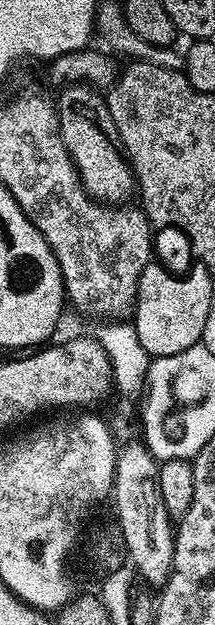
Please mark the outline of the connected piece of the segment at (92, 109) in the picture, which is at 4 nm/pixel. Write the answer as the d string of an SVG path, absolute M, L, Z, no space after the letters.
M77 84L66 86L59 91L60 99L55 99L56 115L60 121L60 135L64 141L64 147L72 157L72 163L76 165L76 171L80 174L80 183L84 186L91 198L105 204L124 204L134 194L134 175L131 165L126 161L126 155L118 141L116 125L108 111L105 95L95 86Z

